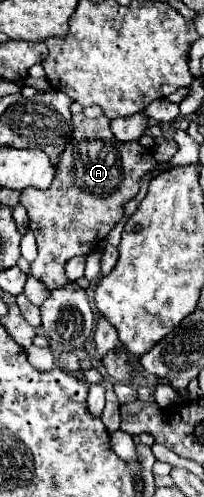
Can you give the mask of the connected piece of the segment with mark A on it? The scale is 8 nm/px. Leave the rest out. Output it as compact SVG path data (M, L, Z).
M73 114L71 144L67 144L65 152L61 152L57 158L55 164L57 174L53 184L47 190L35 190L35 188L23 190L21 204L27 208L29 232L35 236L39 250L37 260L31 262L31 274L37 280L41 280L49 290L61 288L65 282L69 282L63 272L65 262L77 254L89 254L95 250L95 244L101 242L111 232L111 228L123 218L125 204L139 192L139 178L157 168L157 162L147 148L143 148L137 140L133 140L131 144L119 144L109 124L111 120L105 116L87 118L85 114Z

